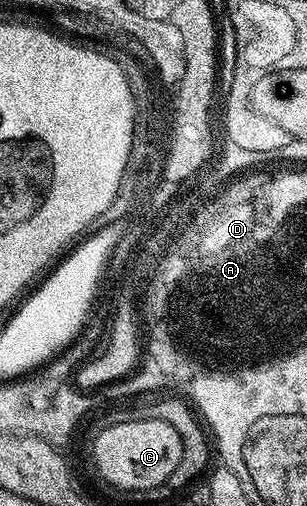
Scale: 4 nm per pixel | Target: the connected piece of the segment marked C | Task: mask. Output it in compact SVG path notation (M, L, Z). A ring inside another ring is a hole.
M150 416L131 418L128 422L115 422L107 426L95 438L95 466L98 477L104 478L117 489L147 490L157 488L166 483L167 477L175 471L181 460L181 436L177 436L177 428L169 428L165 420L157 420Z

